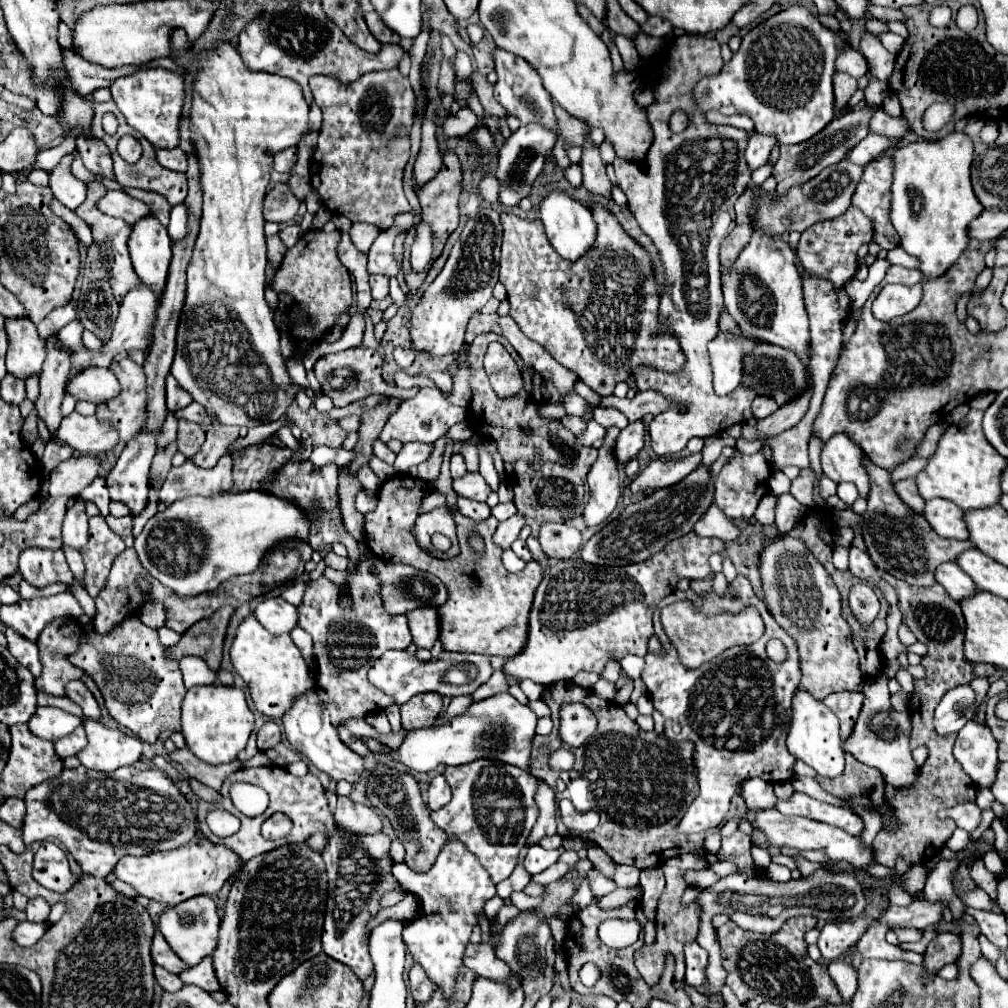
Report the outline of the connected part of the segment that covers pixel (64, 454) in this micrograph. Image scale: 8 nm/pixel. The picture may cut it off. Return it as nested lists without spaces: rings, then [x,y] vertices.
[[[63,442],[47,444],[45,454],[41,458],[41,466],[43,466],[43,470],[53,470],[59,462],[71,458],[71,454],[73,454],[73,450],[69,450],[69,446],[65,446]]]

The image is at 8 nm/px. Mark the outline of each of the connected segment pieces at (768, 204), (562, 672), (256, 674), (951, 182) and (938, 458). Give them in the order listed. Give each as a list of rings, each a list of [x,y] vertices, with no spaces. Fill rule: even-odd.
[[[845,160],[825,168],[817,178],[809,180],[803,186],[793,188],[785,198],[781,200],[771,200],[771,198],[759,198],[757,202],[757,216],[753,214],[753,228],[765,230],[765,234],[785,234],[791,230],[807,230],[811,224],[821,222],[821,220],[831,220],[841,214],[851,206],[851,196],[857,186],[857,178],[861,178],[861,166],[853,166]]]
[[[685,534],[683,538],[677,538],[669,542],[663,550],[653,554],[651,558],[629,564],[629,566],[619,566],[619,568],[609,568],[609,566],[595,566],[595,564],[585,564],[581,558],[577,560],[565,560],[563,564],[553,564],[545,574],[543,580],[535,592],[535,600],[529,612],[529,630],[527,630],[527,642],[519,654],[513,658],[507,658],[503,664],[503,672],[507,676],[513,676],[515,680],[533,680],[537,684],[553,684],[553,682],[565,682],[571,680],[577,672],[587,670],[601,674],[605,664],[609,660],[621,660],[627,654],[637,654],[645,656],[647,654],[647,640],[653,634],[653,610],[657,604],[677,588],[677,582],[681,578],[691,578],[691,580],[701,580],[711,574],[709,568],[709,556],[713,552],[721,552],[723,542],[717,538],[699,538],[697,534]]]
[[[253,616],[243,618],[241,624],[237,626],[237,634],[233,638],[229,656],[231,656],[231,664],[233,664],[235,672],[247,684],[255,708],[273,720],[279,720],[281,714],[285,714],[291,698],[295,698],[297,694],[303,694],[305,690],[315,686],[315,682],[309,674],[309,668],[307,668],[299,648],[293,644],[291,636],[289,634],[273,636]]]
[[[953,132],[935,142],[903,144],[893,152],[893,184],[891,184],[889,218],[901,236],[901,248],[907,254],[917,256],[921,260],[919,270],[925,274],[925,278],[941,276],[953,264],[953,260],[961,256],[961,252],[969,244],[967,226],[983,210],[983,206],[977,202],[977,196],[973,194],[971,176],[969,176],[971,162],[973,162],[973,148],[975,144],[969,134]]]
[[[969,410],[969,414],[939,438],[935,452],[929,456],[927,466],[915,476],[917,490],[921,498],[947,498],[955,502],[961,510],[985,508],[999,502],[999,474],[1005,468],[1005,458],[989,446],[983,430],[981,430],[983,410]]]

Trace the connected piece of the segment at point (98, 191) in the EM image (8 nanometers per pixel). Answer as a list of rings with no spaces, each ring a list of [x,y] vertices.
[[[91,182],[89,184],[89,190],[87,190],[87,200],[75,210],[93,230],[93,240],[95,242],[101,242],[101,246],[105,246],[105,264],[109,266],[109,272],[111,272],[111,286],[113,286],[113,292],[115,292],[115,298],[117,302],[121,302],[121,298],[125,296],[125,290],[131,290],[133,288],[133,282],[137,282],[137,274],[131,266],[131,258],[129,258],[129,250],[127,250],[127,238],[131,234],[131,226],[119,218],[111,218],[111,216],[105,216],[103,212],[97,210],[95,202],[101,194],[105,194],[105,186],[101,182]]]

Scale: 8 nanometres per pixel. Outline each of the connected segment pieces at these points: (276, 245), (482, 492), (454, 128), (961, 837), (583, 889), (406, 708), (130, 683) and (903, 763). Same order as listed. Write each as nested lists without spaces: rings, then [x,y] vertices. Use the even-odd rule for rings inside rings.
[[[271,236],[271,238],[266,238],[267,246],[267,260],[273,268],[279,268],[279,264],[283,262],[283,256],[287,252],[287,248],[281,244],[279,236]]]
[[[467,472],[465,476],[453,480],[453,490],[461,496],[467,496],[479,502],[485,502],[491,492],[491,488],[487,486],[485,478],[479,472]]]
[[[461,108],[457,114],[447,114],[443,124],[441,124],[441,132],[443,136],[451,138],[451,136],[463,136],[467,134],[473,126],[477,126],[477,116],[473,114],[471,108]]]
[[[956,828],[945,846],[954,852],[961,851],[968,843],[968,836],[968,832],[965,832],[963,829]]]
[[[585,876],[585,878],[581,880],[575,896],[573,896],[573,902],[575,902],[577,908],[583,908],[583,906],[587,906],[587,904],[591,902],[591,898],[593,898],[593,894],[591,894],[591,888],[589,888],[589,880],[587,880],[587,876]]]
[[[423,692],[401,706],[401,724],[407,730],[427,728],[441,712],[441,696],[437,692]]]
[[[139,616],[127,618],[117,632],[97,634],[85,630],[81,634],[81,650],[71,656],[71,664],[83,668],[99,686],[109,714],[147,744],[155,744],[163,730],[179,732],[181,702],[185,686],[177,662],[163,658],[165,646],[157,638],[157,630],[145,626]]]
[[[879,674],[865,682],[863,694],[865,694],[865,706],[861,708],[861,718],[857,718],[857,726],[851,734],[851,738],[843,744],[847,752],[851,752],[857,760],[867,762],[869,766],[881,770],[885,776],[885,782],[903,788],[917,780],[919,766],[915,764],[909,748],[909,714],[901,714],[893,710],[889,702],[889,690],[887,690],[887,676]]]

